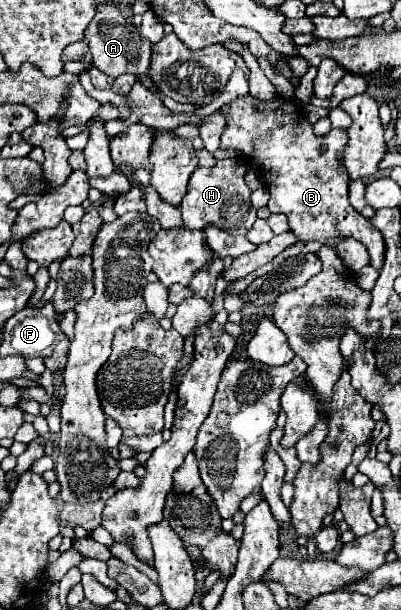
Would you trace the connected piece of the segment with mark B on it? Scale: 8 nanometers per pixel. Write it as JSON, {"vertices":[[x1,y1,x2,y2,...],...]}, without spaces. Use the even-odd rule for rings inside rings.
{"vertices":[[250,94,236,98,222,112,228,118,228,126,222,134,222,148,234,148,244,158,254,160,268,192,268,208,272,214,286,214,290,232,300,242,324,240,324,238,356,238,370,252,370,266,380,270,384,264,384,238,370,224,368,218,360,216,348,202,348,172,342,166,342,150,346,146,346,130,330,130,318,138,312,134,302,108,290,100,274,98,262,102]]}

